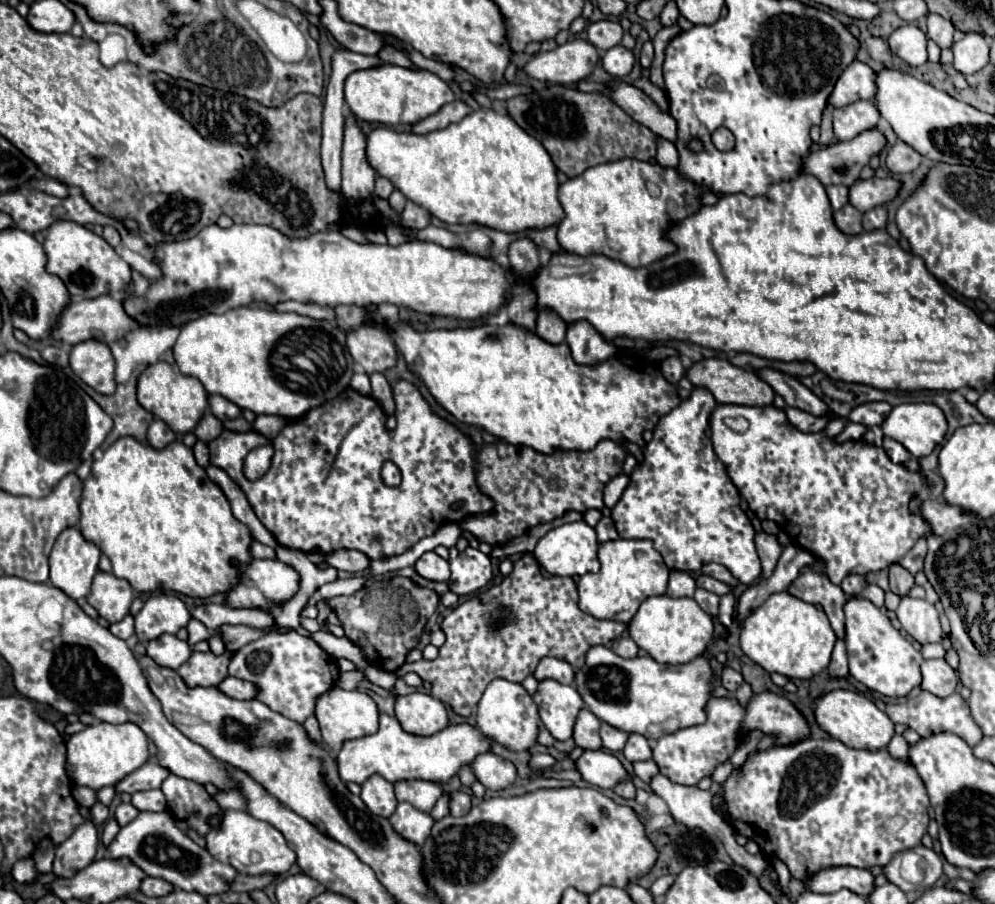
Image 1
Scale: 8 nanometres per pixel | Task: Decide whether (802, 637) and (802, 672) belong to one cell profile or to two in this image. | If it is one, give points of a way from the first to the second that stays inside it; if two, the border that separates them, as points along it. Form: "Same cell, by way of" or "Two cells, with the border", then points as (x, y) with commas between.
Same cell, by way of (808, 646)

